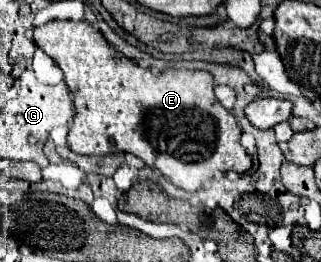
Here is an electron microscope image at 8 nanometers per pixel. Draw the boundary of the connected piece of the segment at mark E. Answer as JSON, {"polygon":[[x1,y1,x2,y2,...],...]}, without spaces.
{"polygon":[[49,21,49,23,41,25,41,27,35,27,33,39,35,39,35,45,37,45,39,49,43,49,43,51,63,69,63,73,65,73,65,83,67,83,69,91,71,91,73,97,75,97,75,101,73,101,73,105,75,105,75,119,73,119,73,125,71,125,69,137,67,137,67,145,69,145,71,151,81,153,81,155,111,155,111,153,119,153,119,151,123,151,123,153,133,153,133,155,139,157,145,165,149,165,151,169,155,167,155,169,161,171,173,185,177,185,177,187,181,187,181,189,185,189,185,191,189,191,189,193,195,193,195,191,203,185,203,181,211,179,217,171,223,171,223,173,227,173,227,171,247,173,247,171,251,169,253,161,251,161,251,157,247,155,245,147,243,147,241,141,239,141,239,139,241,139,241,129,239,129,239,125,237,125,233,113,227,111,227,109,215,99,215,95,213,95,213,77,211,77,211,73,207,73,207,71,187,71,187,69,169,69,169,71,163,71,163,73,157,75,157,73,151,73,151,69,141,69,141,67,137,67,135,63,131,63,129,59,125,59,121,53,117,53,117,51,105,41,105,37,103,37,101,33,93,31,93,27,91,27,87,21]]}

